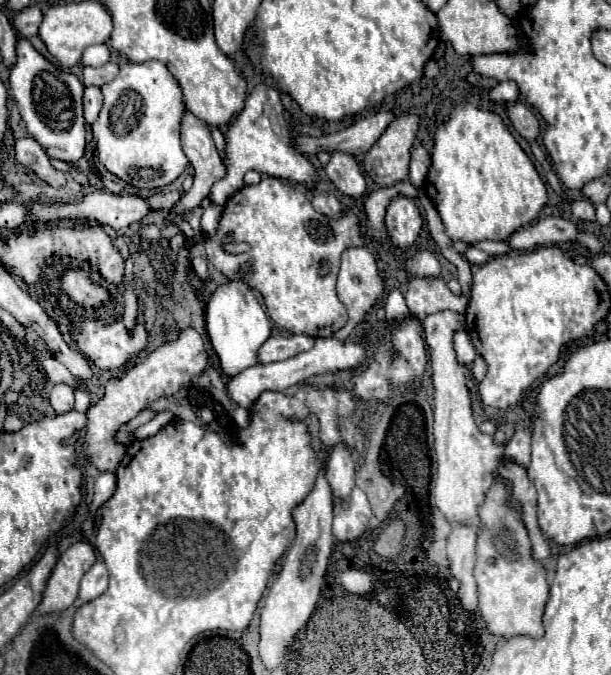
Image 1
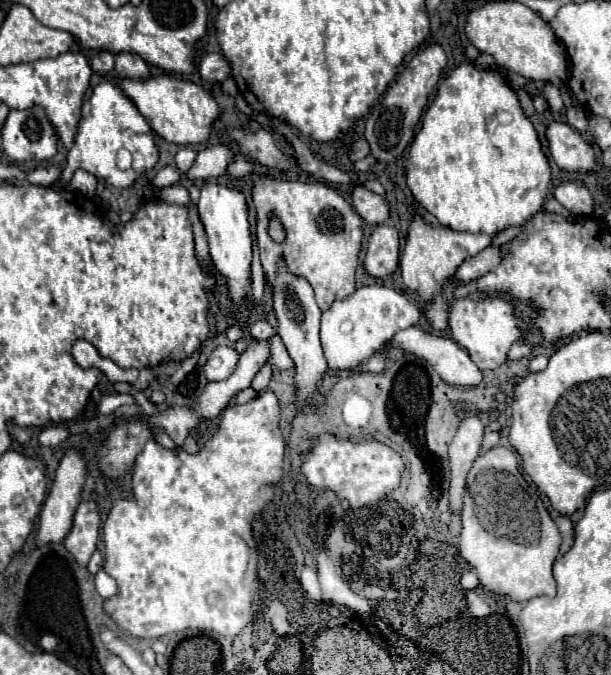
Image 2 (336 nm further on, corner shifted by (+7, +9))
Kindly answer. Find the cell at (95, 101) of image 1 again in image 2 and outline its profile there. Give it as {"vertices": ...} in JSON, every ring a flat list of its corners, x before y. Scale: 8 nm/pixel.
{"vertices":[[98,52,92,60,90,60,90,66,92,66,92,72,94,74,110,74,110,70,114,68,114,54,110,52]]}

